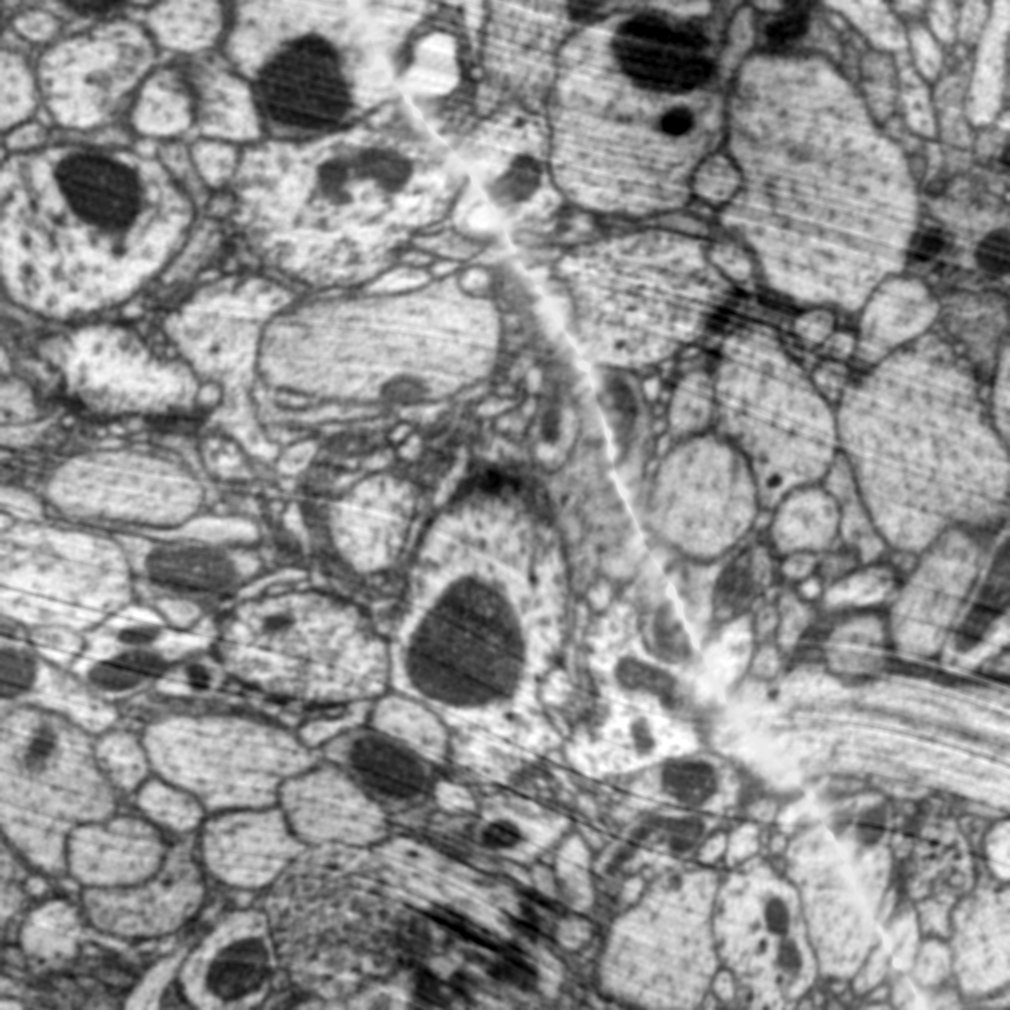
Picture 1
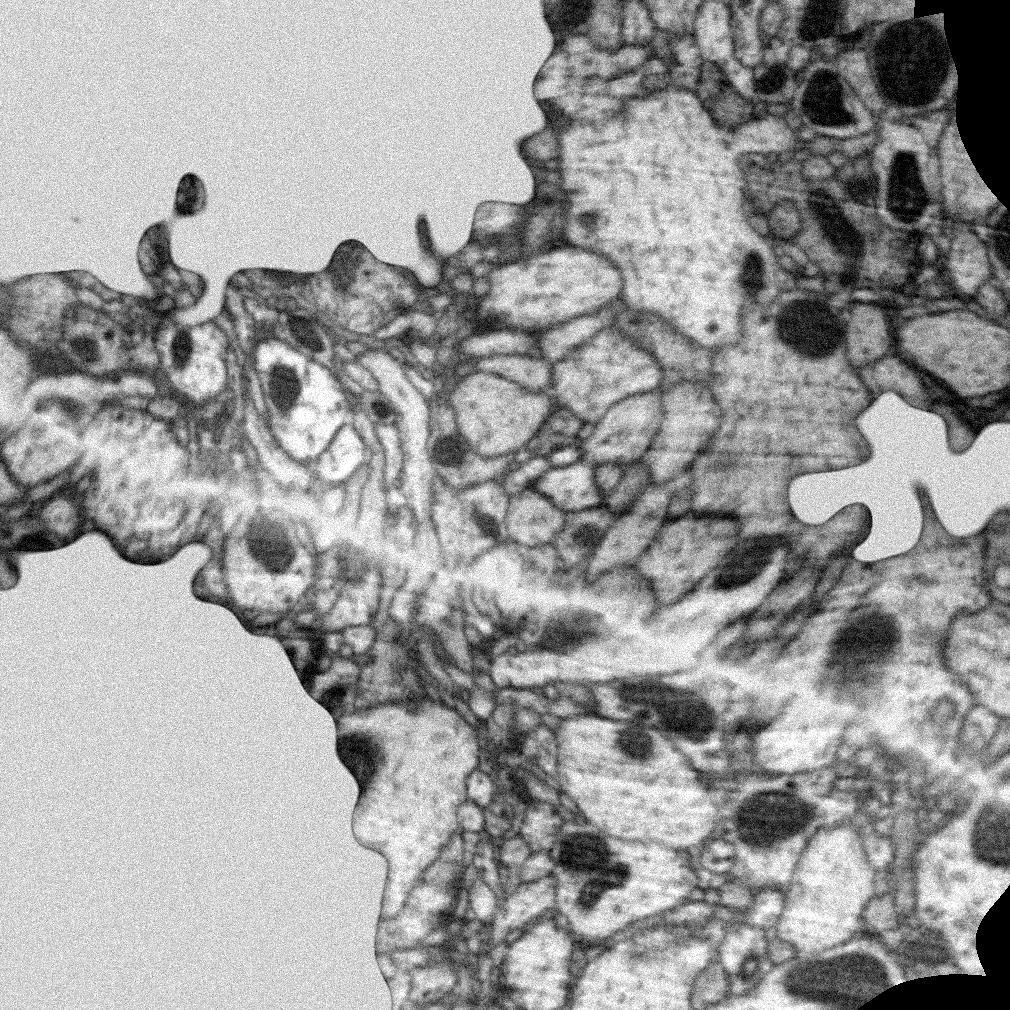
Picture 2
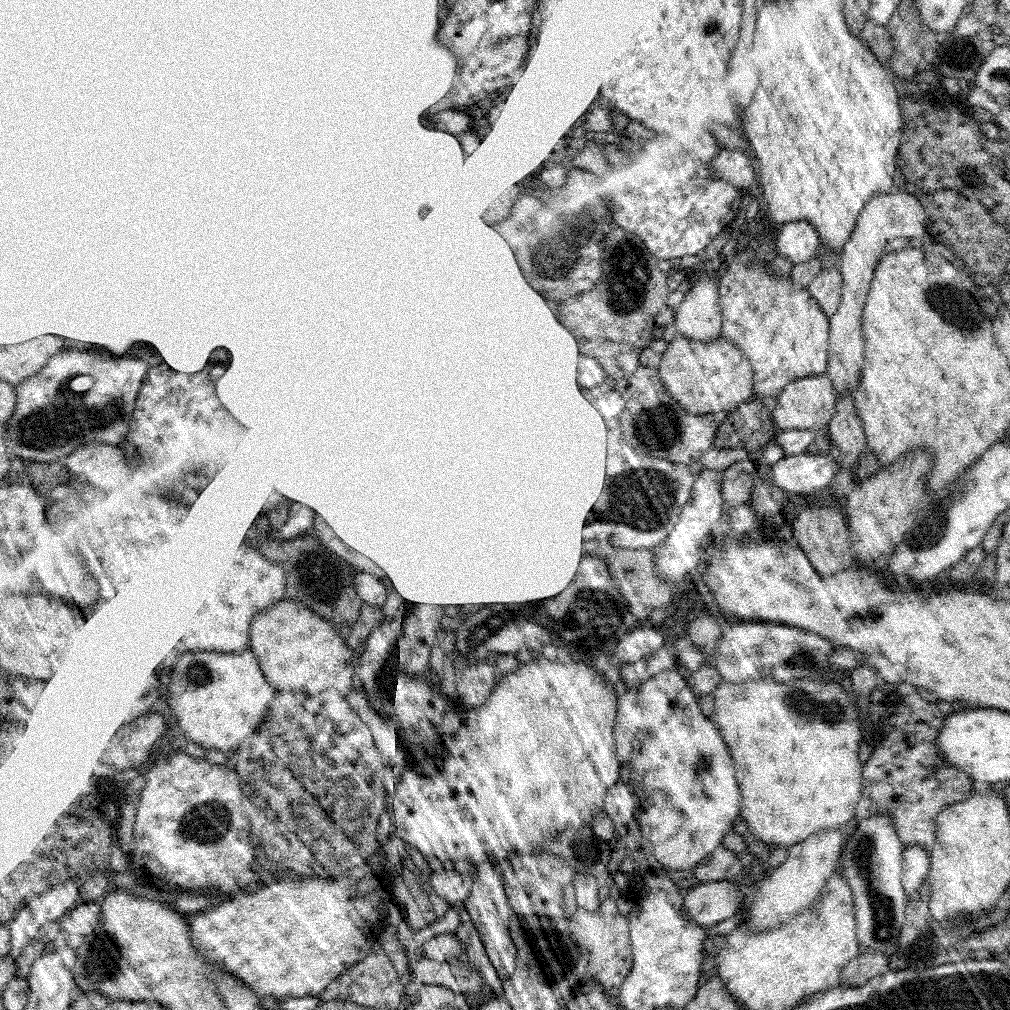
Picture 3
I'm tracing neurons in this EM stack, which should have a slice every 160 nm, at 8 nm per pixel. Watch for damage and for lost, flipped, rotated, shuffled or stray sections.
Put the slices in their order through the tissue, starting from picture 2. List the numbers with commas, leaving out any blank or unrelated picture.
2, 3, 1

